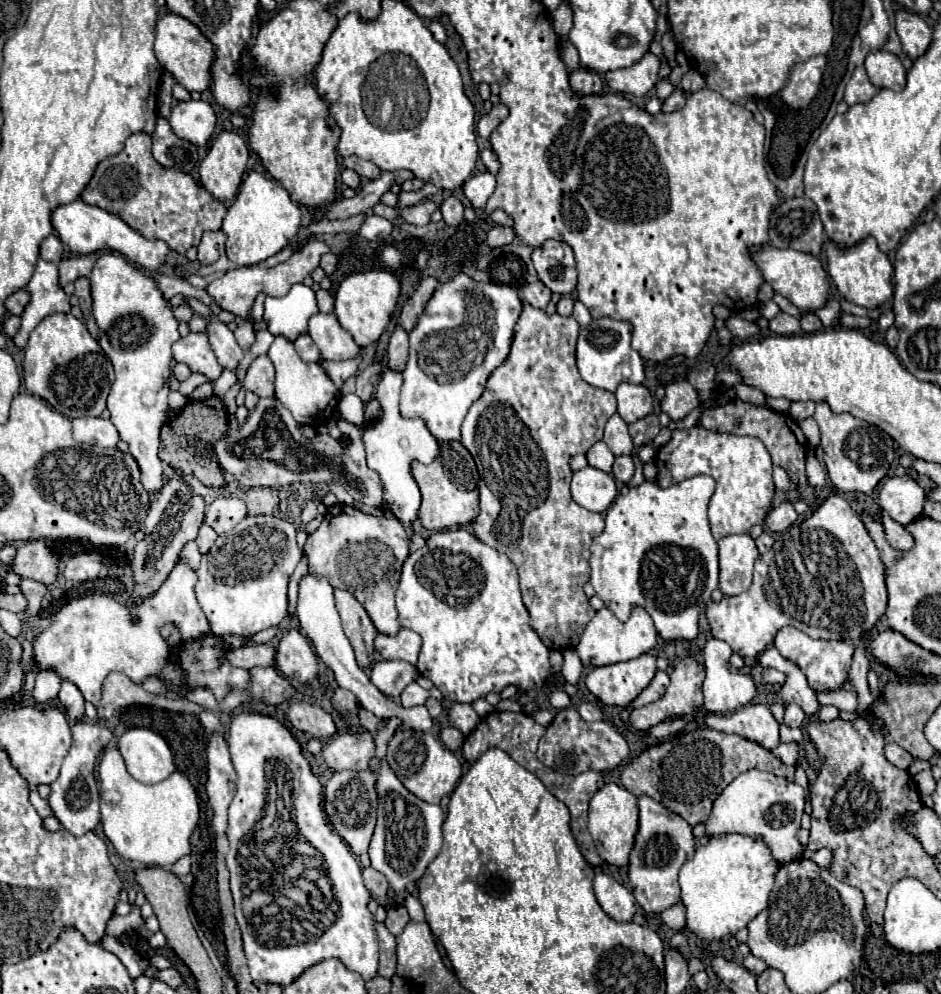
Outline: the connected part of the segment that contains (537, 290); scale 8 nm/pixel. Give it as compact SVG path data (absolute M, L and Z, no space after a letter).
M534 281L522 287L522 299L536 309L546 309L546 305L550 303L550 291L548 287L544 287L544 283Z

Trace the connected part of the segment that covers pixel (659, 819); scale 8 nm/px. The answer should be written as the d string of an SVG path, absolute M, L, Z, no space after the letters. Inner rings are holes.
M638 797L640 807L640 829L636 835L634 849L630 853L628 879L634 889L634 897L644 911L660 913L680 901L678 871L694 855L694 837L690 839L690 825L662 803L652 797Z

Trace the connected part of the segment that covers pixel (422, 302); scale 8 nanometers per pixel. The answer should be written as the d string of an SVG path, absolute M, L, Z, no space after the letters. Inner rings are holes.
M424 277L420 281L420 285L416 287L414 295L410 297L410 301L404 305L402 315L400 315L400 325L404 327L406 333L410 333L416 327L416 323L418 323L420 315L424 313L424 309L428 305L430 297L434 295L436 287L438 287L438 281L434 277Z

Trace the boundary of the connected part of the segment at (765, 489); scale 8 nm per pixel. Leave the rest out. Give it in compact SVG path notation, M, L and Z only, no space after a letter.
M704 427L672 431L672 439L658 451L656 459L658 485L670 487L688 477L710 475L718 487L708 505L708 519L714 539L722 539L732 533L746 533L752 525L764 523L772 509L774 483L772 461L764 443L756 437L738 437L730 433L712 433Z

